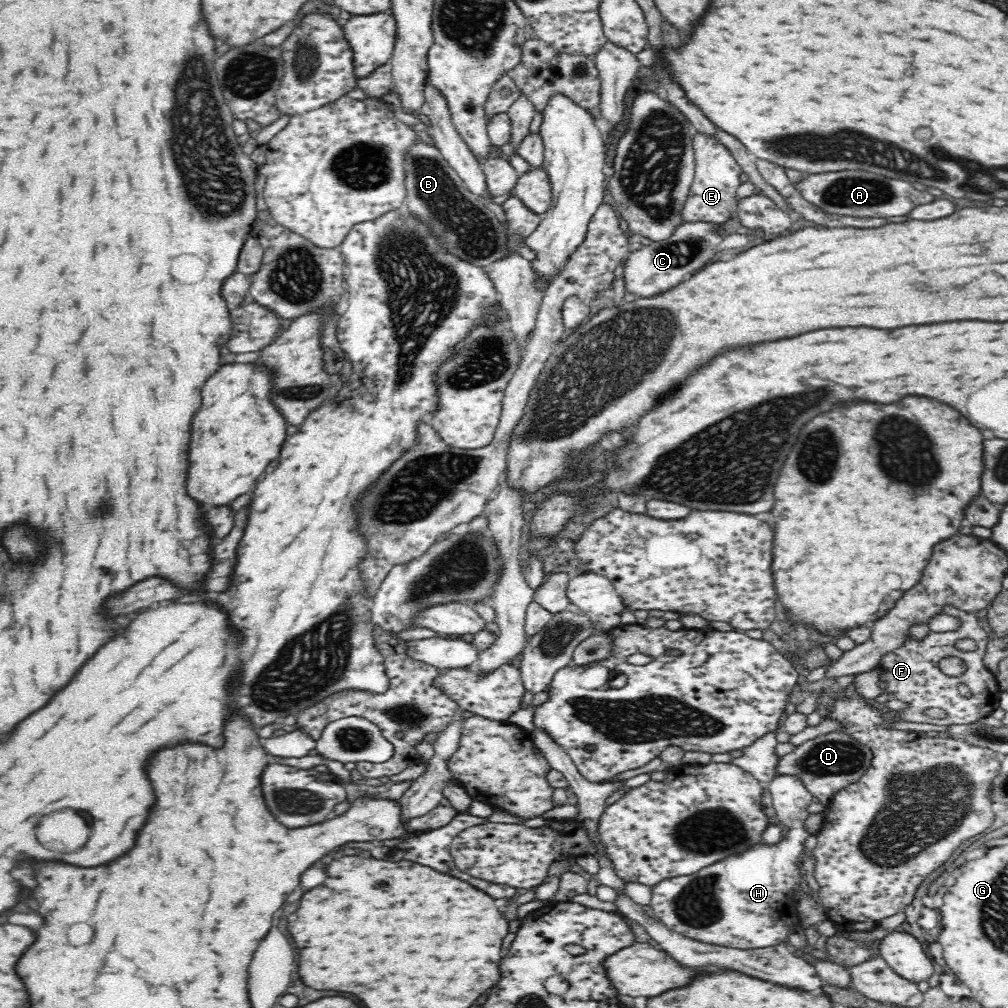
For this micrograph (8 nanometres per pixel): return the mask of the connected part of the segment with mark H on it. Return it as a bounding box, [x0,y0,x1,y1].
[650,774,813,950]

